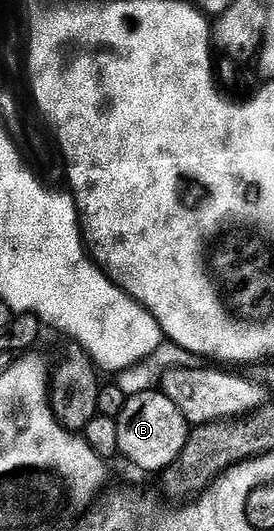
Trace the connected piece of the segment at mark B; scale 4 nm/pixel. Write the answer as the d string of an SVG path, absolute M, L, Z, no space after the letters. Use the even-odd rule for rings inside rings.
M159 389L133 393L126 408L115 418L118 424L118 454L133 462L140 470L163 472L175 464L188 439L189 424L178 412L178 404L167 398Z

